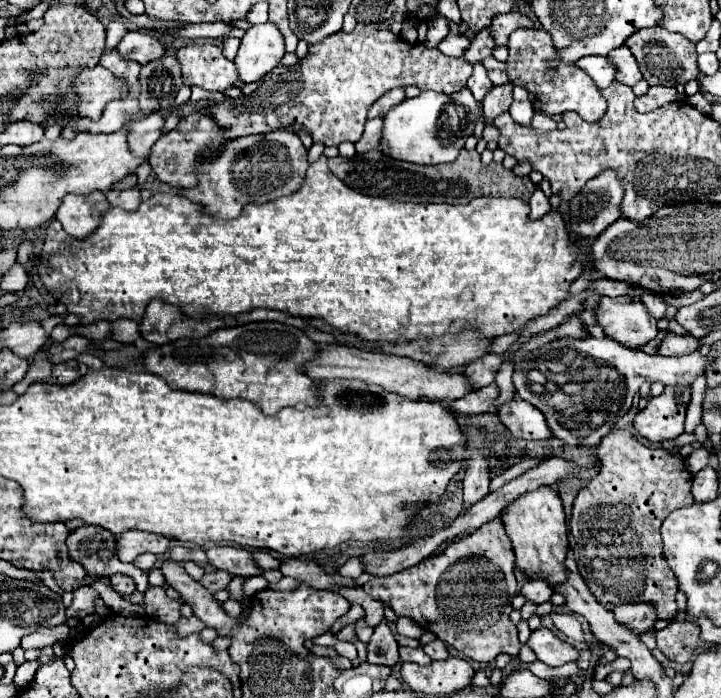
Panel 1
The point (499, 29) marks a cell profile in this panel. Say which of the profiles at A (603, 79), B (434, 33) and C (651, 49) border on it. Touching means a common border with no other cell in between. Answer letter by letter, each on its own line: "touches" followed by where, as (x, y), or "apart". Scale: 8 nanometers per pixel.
A: apart
B: apart
C: apart

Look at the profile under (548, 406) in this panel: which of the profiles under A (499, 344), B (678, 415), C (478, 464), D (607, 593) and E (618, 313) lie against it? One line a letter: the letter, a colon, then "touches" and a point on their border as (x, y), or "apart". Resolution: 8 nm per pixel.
A: apart
B: touches (677, 384)
C: apart
D: touches (605, 436)
E: touches (622, 344)

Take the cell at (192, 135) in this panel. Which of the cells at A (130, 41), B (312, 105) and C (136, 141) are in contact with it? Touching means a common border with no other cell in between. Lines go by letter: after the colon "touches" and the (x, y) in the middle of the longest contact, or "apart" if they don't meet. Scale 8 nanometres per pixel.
A: apart
B: touches (217, 125)
C: touches (153, 145)

